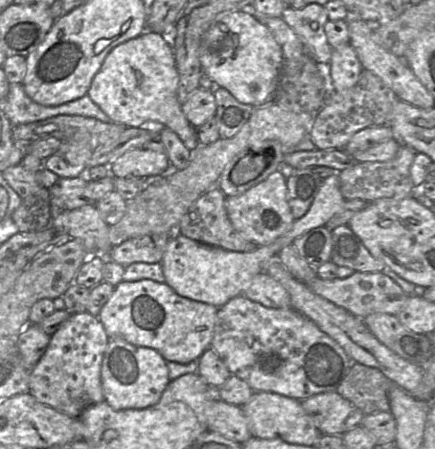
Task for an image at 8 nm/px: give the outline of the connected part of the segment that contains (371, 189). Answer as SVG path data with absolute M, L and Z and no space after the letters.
M401 145L395 157L383 162L356 162L338 174L340 191L345 200L361 199L367 202L380 198L402 199L410 196L413 182L410 167L415 154L418 153L408 146Z

